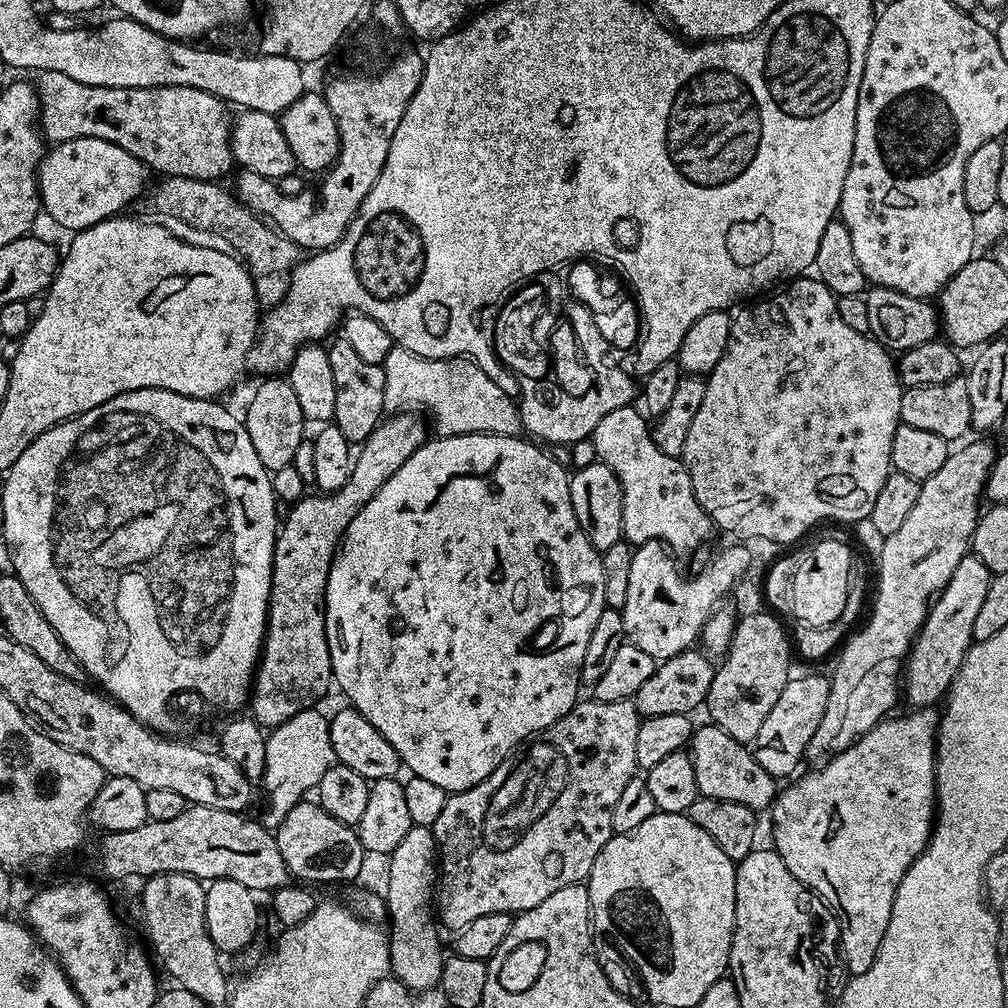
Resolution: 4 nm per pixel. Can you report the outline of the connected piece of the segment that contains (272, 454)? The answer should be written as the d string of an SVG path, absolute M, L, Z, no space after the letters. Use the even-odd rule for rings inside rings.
M264 378L256 388L252 401L242 416L242 422L250 434L250 442L254 445L254 454L262 461L262 466L269 474L282 470L282 466L290 466L294 454L298 454L298 446L306 439L306 421L302 414L302 406L294 395L294 386L290 386L287 378Z

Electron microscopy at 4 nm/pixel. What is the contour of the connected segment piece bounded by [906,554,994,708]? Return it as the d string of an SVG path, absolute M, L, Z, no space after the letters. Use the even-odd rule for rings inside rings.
M971 554L964 556L954 569L954 574L950 574L950 582L946 582L944 589L931 601L924 627L920 629L910 652L912 661L906 664L906 686L908 682L910 703L924 708L949 691L956 673L964 665L964 657L974 643L974 618L986 598L986 590L990 590L993 575L986 562Z

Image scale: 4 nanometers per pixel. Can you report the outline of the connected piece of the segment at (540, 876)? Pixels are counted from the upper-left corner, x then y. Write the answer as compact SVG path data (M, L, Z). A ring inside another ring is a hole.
M595 698L581 699L558 722L545 728L538 738L527 745L528 753L524 753L524 750L513 752L482 782L464 792L453 792L449 795L446 806L442 806L442 814L438 814L435 824L431 825L432 835L435 836L438 845L438 860L442 865L438 872L438 916L439 919L440 916L444 919L446 927L452 928L451 930L465 928L470 922L474 922L474 918L482 918L482 914L519 914L538 906L538 902L546 902L546 898L550 898L554 890L562 890L562 886L587 881L592 872L593 862L614 835L612 808L618 802L624 787L637 775L636 743L641 719L635 707L625 706L623 703L607 704Z

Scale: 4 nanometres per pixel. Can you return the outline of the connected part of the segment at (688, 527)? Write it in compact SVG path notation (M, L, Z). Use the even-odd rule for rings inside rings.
M629 406L611 411L591 435L597 461L614 470L622 486L623 539L633 546L659 540L673 553L692 552L714 532L712 519L704 513L694 494L683 459L667 456L659 448L647 424L649 421L637 408Z

